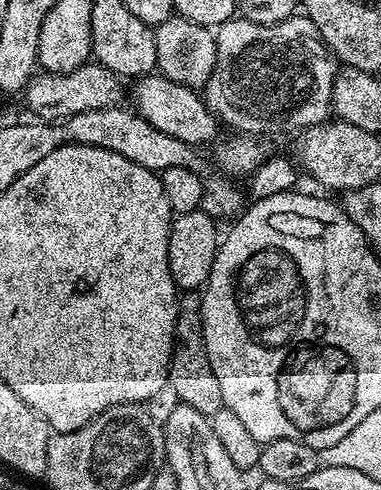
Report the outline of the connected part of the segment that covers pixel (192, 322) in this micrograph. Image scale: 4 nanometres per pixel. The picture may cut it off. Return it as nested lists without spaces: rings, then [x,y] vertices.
[[[195,290],[184,291],[177,299],[177,319],[173,333],[173,355],[169,361],[168,389],[177,393],[176,401],[190,405],[196,411],[212,416],[223,409],[223,392],[219,392],[219,380],[209,366],[207,348],[203,340],[203,316],[201,294]]]

